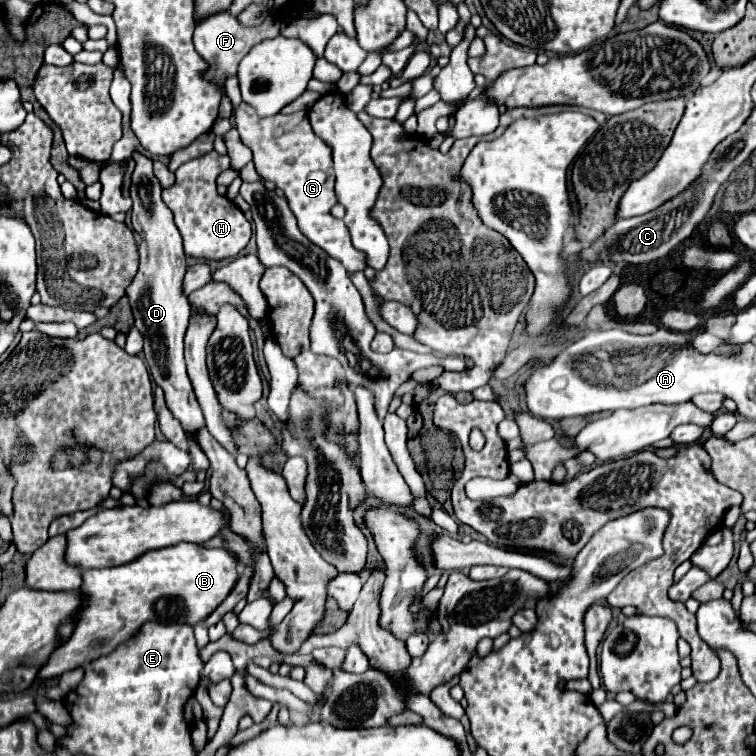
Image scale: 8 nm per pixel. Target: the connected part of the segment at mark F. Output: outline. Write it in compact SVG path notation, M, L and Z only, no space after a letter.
M220 12L218 16L210 16L210 20L202 20L202 24L198 24L194 30L196 52L208 64L208 68L202 72L202 76L206 76L206 80L210 80L218 88L222 88L222 94L226 94L224 82L228 76L236 76L242 56L246 56L250 52L250 48L254 44L258 44L260 40L274 38L278 34L280 34L280 20L274 16L268 16L260 26L244 26L244 24L240 24L240 20L236 20L228 12Z

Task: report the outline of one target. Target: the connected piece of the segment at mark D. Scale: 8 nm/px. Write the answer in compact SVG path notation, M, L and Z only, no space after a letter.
M138 150L132 152L132 160L136 162L136 168L132 172L132 184L130 184L130 198L134 202L134 206L132 206L132 228L140 238L140 268L138 268L138 274L134 276L132 284L128 286L126 294L130 298L130 308L132 308L132 314L134 314L134 328L138 328L138 332L144 336L144 356L146 356L146 364L150 368L150 374L152 374L154 382L164 390L166 406L180 420L186 434L190 434L190 432L202 428L204 420L202 420L202 410L198 408L198 400L194 396L192 384L190 384L188 374L186 374L186 364L184 364L184 334L186 334L188 316L190 316L190 306L186 304L186 296L182 294L182 278L184 278L184 272L186 272L186 256L182 252L182 238L180 238L180 232L174 224L172 212L160 198L162 186L152 172L152 160Z

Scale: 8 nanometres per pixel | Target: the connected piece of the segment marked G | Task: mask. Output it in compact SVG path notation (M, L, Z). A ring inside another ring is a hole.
M240 102L234 110L236 130L242 142L254 154L254 166L262 180L272 180L280 190L284 190L290 210L298 220L300 232L332 258L340 260L348 272L364 270L366 262L362 252L354 250L350 242L350 232L344 220L330 216L330 208L338 202L334 194L334 170L330 148L312 132L306 112L296 112L290 116L278 114L274 118L258 118L256 112Z

